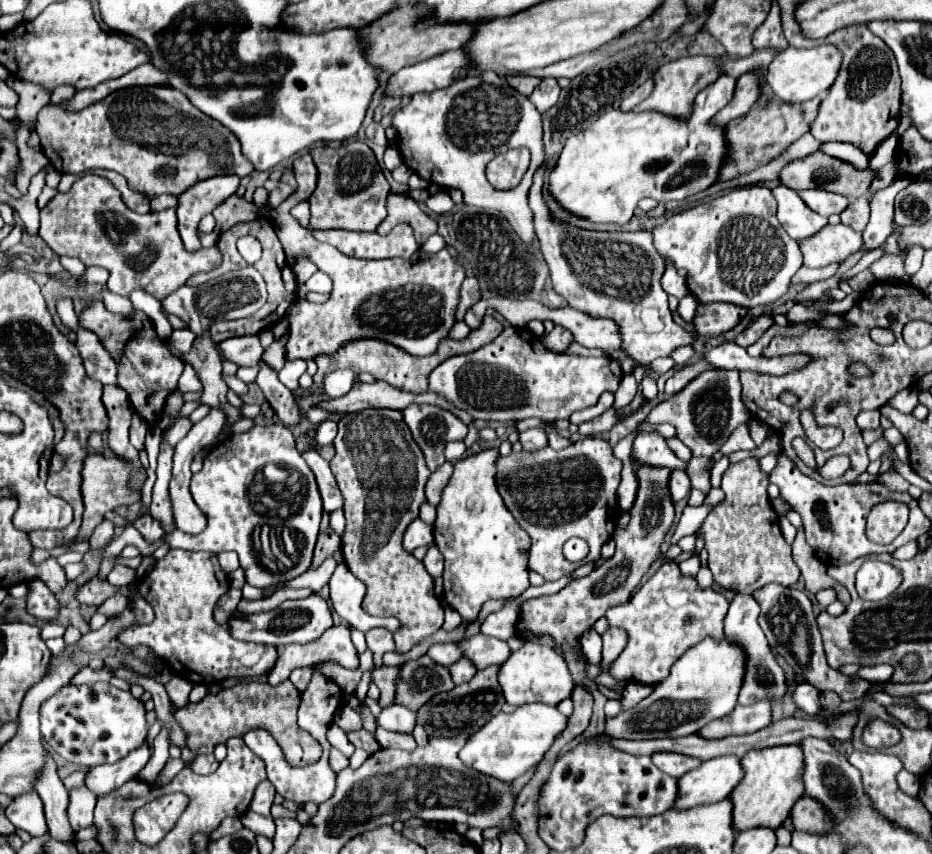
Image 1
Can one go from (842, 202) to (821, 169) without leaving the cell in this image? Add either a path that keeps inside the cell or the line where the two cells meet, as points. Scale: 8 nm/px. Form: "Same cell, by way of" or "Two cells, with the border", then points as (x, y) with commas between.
Two cells, with the border (798, 192), (809, 189), (820, 189), (825, 191), (832, 191), (836, 194), (846, 195), (848, 198), (851, 198)

